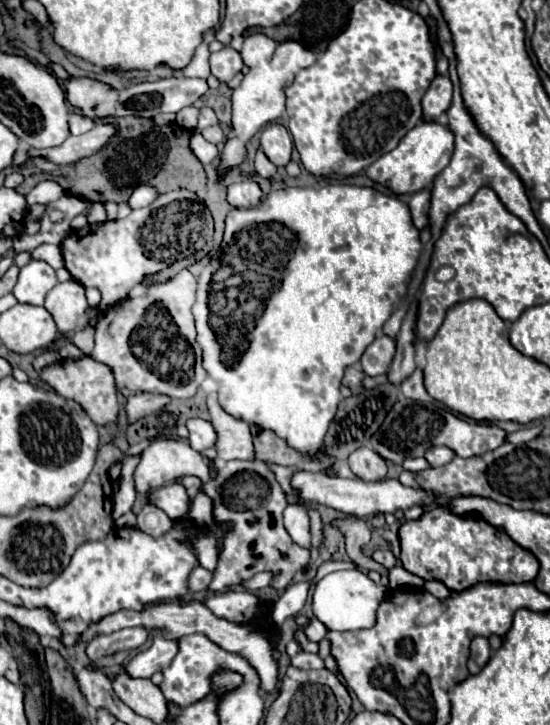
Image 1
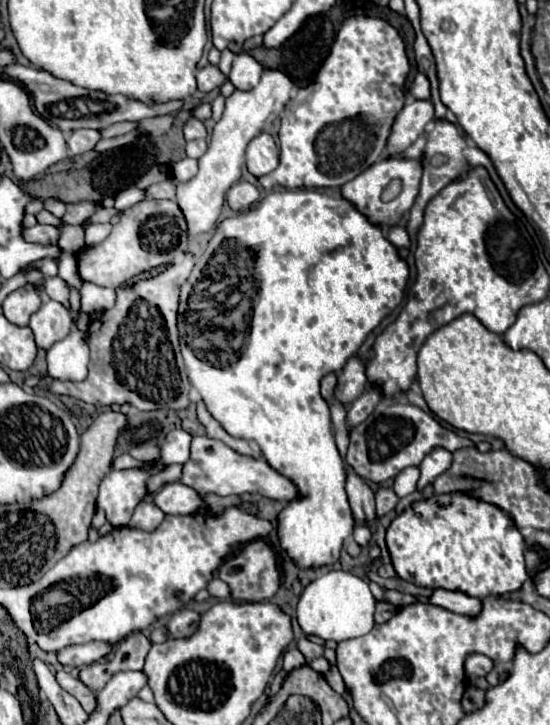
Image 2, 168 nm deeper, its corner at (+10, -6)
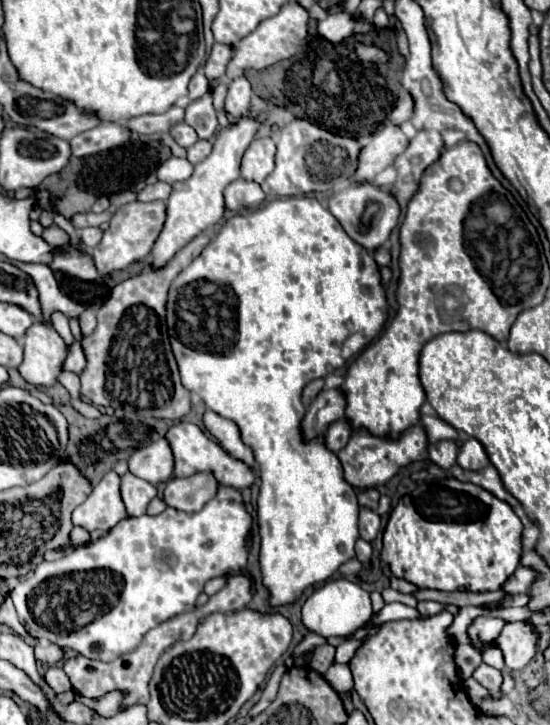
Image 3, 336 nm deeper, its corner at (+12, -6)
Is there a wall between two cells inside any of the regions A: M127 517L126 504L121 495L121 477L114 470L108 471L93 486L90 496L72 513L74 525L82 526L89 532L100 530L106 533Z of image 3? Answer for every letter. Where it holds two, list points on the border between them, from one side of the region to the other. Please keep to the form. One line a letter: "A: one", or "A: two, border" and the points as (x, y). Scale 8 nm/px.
A: one

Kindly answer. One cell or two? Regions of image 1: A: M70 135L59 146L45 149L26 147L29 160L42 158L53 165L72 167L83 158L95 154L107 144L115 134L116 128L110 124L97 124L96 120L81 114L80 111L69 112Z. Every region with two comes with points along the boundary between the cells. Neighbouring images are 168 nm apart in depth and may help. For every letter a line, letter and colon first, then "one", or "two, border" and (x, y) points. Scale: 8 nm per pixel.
A: two, border (96, 123), (82, 134), (70, 134)

